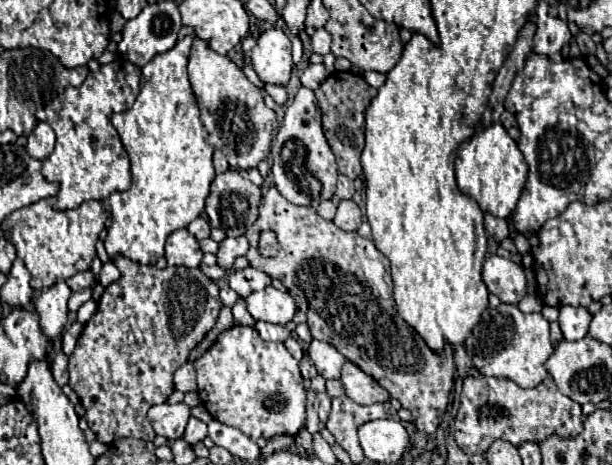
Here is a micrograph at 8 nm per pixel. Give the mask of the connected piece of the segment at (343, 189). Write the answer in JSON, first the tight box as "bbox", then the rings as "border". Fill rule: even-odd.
{"bbox":[335,175,355,199],"border":[[[339,175],[339,181],[337,181],[337,191],[335,191],[335,195],[337,195],[339,199],[351,199],[351,197],[353,197],[353,193],[355,193],[355,189],[353,189],[353,183],[351,183],[347,177]]]}

